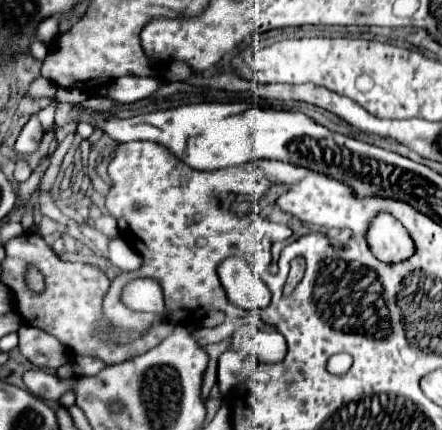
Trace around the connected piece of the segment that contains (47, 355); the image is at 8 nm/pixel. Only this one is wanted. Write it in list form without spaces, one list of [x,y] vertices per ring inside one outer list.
[[[21,325],[17,333],[19,333],[19,351],[35,367],[59,369],[61,365],[67,363],[67,349],[53,335],[31,325]]]

